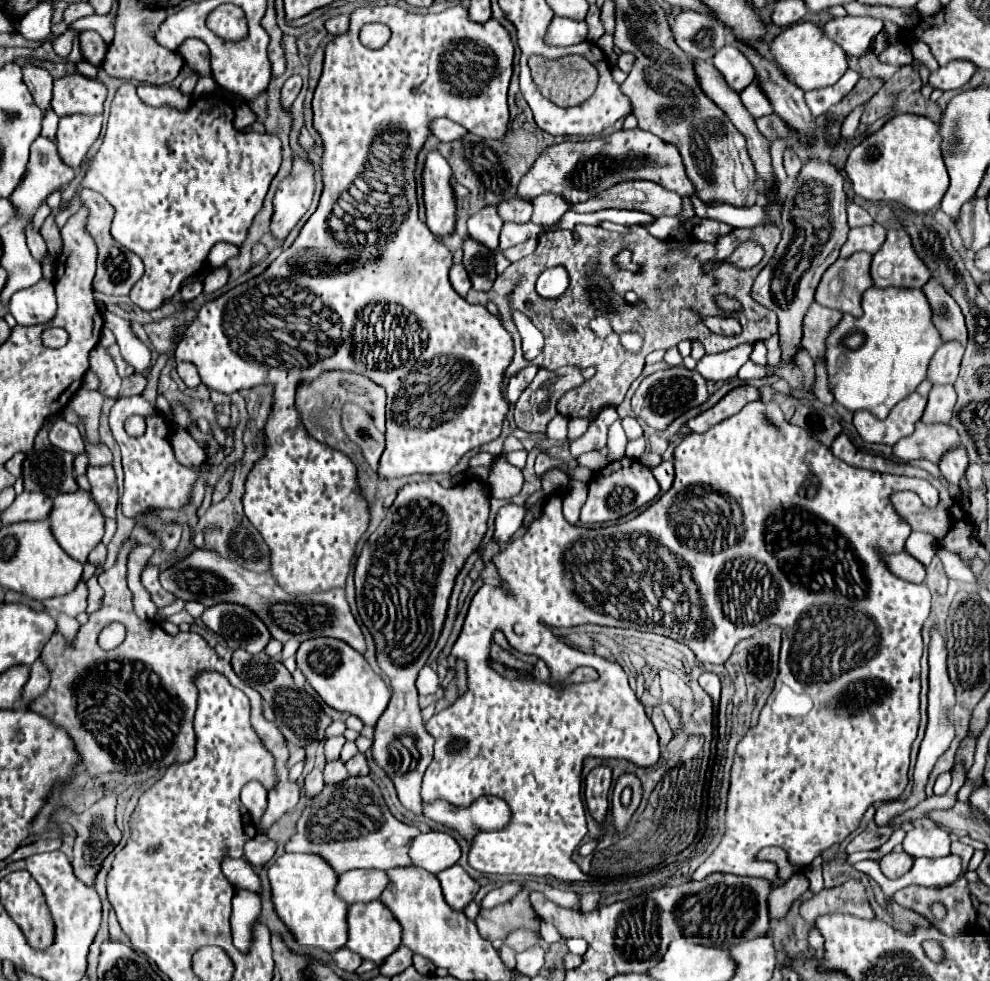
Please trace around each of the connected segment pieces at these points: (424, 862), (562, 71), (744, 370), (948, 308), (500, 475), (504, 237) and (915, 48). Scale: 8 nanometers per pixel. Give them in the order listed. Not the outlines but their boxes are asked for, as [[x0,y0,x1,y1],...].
[[410,831,460,873],[530,55,598,107],[738,361,766,381],[922,279,968,347],[488,455,524,499],[498,221,544,251],[910,41,938,71]]

